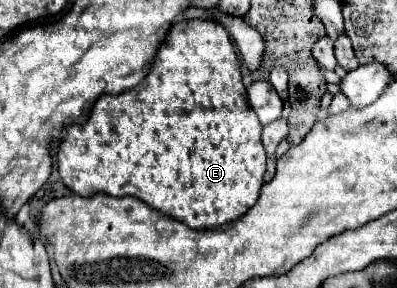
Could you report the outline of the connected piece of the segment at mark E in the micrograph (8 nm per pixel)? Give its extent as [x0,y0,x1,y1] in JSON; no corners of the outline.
[56,19,266,229]

